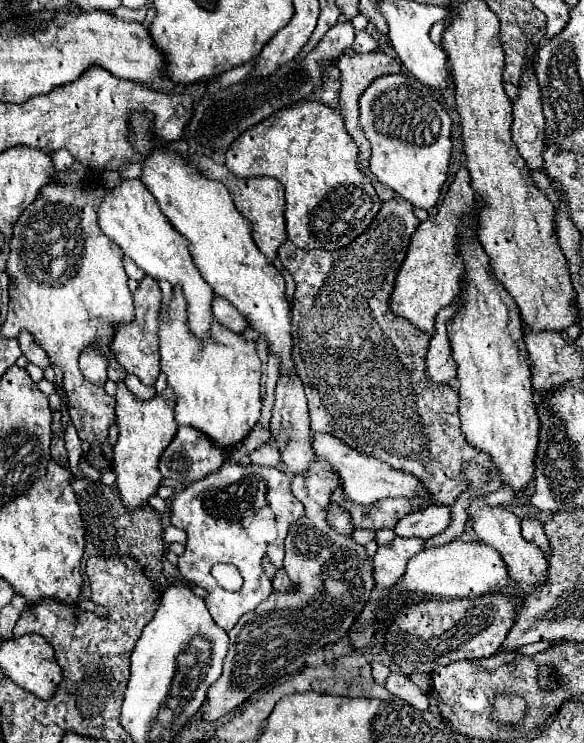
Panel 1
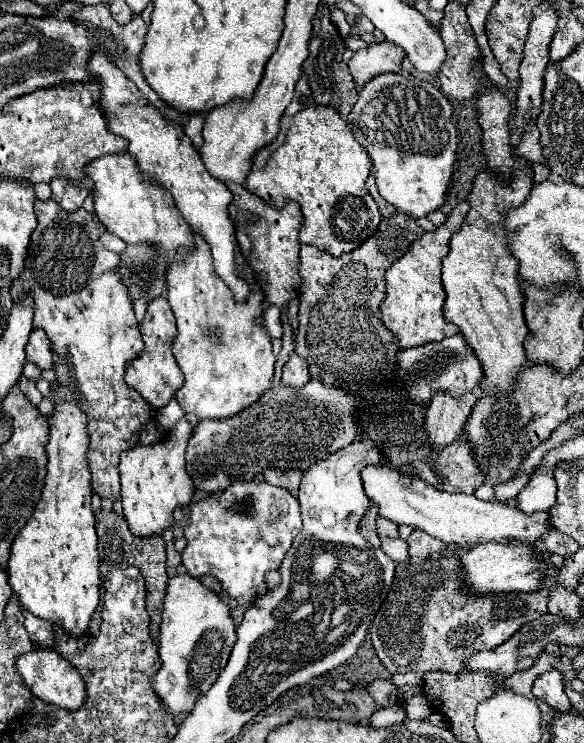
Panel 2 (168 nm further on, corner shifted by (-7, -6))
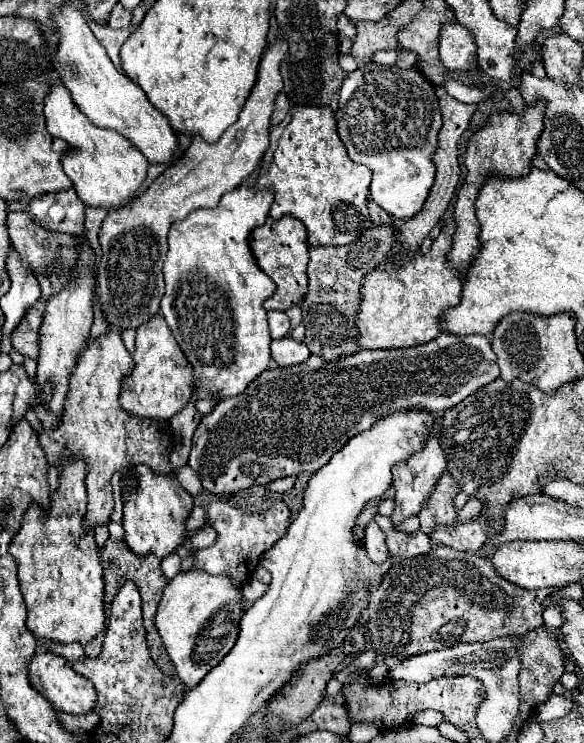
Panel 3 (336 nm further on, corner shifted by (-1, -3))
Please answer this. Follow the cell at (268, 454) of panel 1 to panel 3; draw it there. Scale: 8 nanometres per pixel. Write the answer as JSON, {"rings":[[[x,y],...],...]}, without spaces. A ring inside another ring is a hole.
{"rings":[[[283,477],[283,479],[267,483],[267,489],[273,493],[287,493],[293,485],[295,485],[295,477]]]}

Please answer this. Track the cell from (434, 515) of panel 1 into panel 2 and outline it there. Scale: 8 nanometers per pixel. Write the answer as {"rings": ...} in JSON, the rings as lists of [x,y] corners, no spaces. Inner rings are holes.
{"rings":[[[415,530],[409,540],[409,556],[411,558],[427,558],[427,556],[437,556],[439,552],[443,552],[443,542],[435,540],[433,536],[427,536],[425,532],[421,530]]]}

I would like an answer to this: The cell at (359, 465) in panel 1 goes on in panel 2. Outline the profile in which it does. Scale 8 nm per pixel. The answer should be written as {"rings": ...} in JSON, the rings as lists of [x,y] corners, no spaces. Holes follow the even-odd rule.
{"rings":[[[369,466],[363,470],[363,484],[369,500],[379,508],[379,516],[427,532],[445,544],[455,544],[457,550],[473,548],[479,542],[505,542],[521,540],[527,544],[539,542],[549,530],[553,530],[549,512],[525,514],[517,506],[505,506],[499,502],[483,502],[477,496],[449,494],[435,490],[421,478],[407,478],[389,466]]]}

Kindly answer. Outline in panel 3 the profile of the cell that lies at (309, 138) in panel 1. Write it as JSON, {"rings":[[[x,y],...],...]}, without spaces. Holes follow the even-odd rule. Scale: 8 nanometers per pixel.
{"rings":[[[291,107],[289,117],[273,129],[271,137],[273,143],[263,155],[263,161],[259,165],[255,189],[273,191],[273,205],[269,211],[273,219],[279,219],[281,215],[293,215],[299,221],[303,221],[303,225],[309,231],[311,247],[347,245],[353,243],[361,233],[365,233],[371,227],[371,219],[367,211],[371,173],[365,165],[359,165],[349,159],[347,149],[337,135],[335,115],[329,107]]]}

